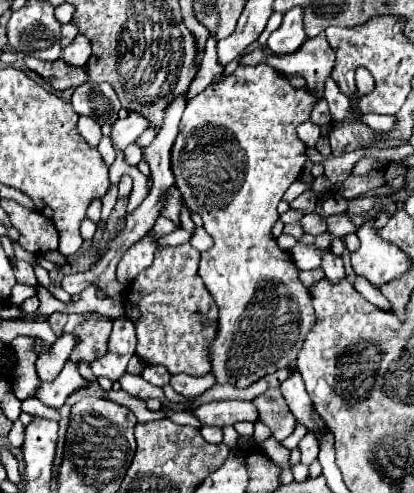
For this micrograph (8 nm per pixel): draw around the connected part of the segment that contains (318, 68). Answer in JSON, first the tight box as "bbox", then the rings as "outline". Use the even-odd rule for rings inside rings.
{"bbox":[241,33,335,99],"outline":[[[321,33],[317,39],[307,39],[293,55],[283,55],[283,57],[273,57],[273,55],[265,55],[259,49],[243,55],[241,63],[259,63],[259,61],[267,61],[269,65],[281,65],[281,73],[287,75],[301,75],[307,81],[307,87],[315,87],[317,91],[317,99],[323,97],[323,83],[331,73],[333,61],[335,61],[335,53],[329,47],[325,35]]]}

